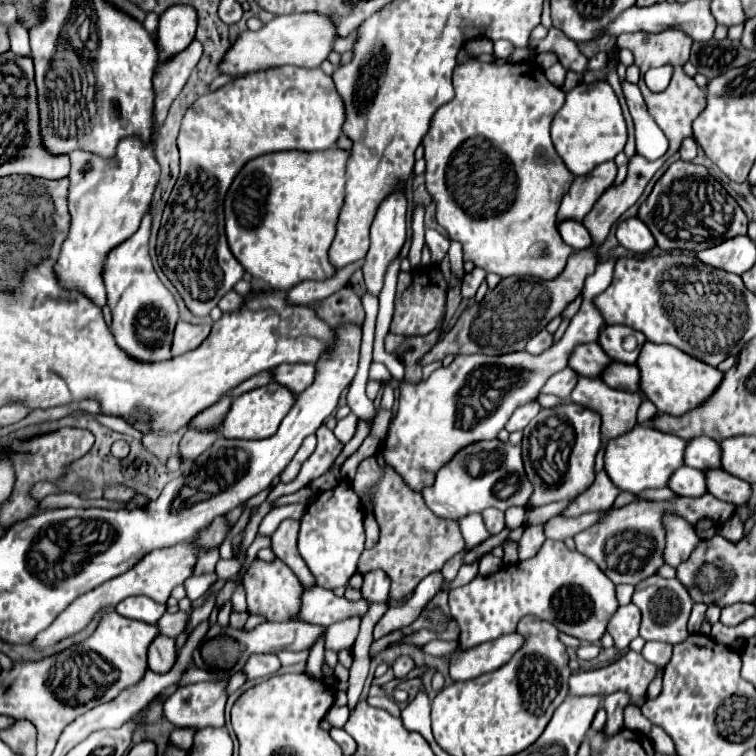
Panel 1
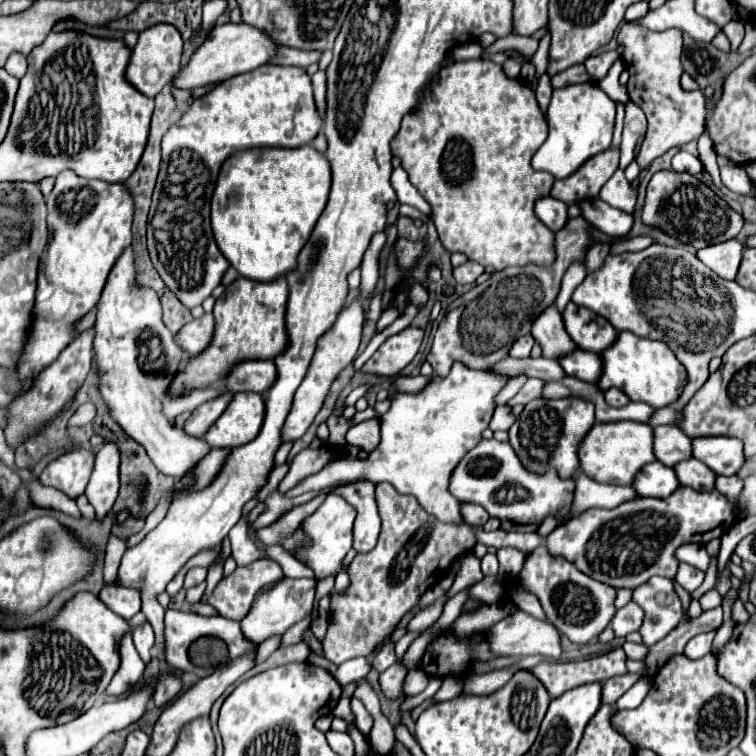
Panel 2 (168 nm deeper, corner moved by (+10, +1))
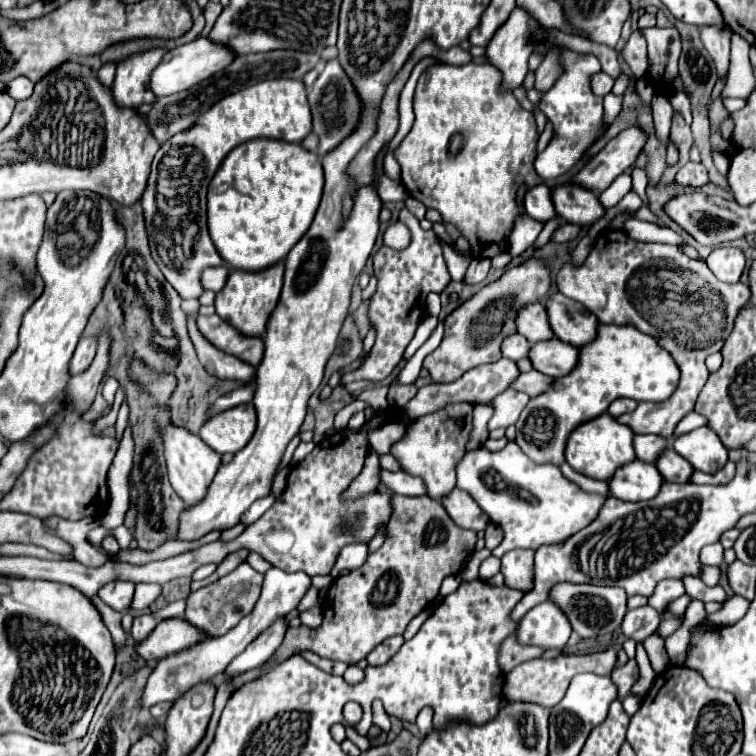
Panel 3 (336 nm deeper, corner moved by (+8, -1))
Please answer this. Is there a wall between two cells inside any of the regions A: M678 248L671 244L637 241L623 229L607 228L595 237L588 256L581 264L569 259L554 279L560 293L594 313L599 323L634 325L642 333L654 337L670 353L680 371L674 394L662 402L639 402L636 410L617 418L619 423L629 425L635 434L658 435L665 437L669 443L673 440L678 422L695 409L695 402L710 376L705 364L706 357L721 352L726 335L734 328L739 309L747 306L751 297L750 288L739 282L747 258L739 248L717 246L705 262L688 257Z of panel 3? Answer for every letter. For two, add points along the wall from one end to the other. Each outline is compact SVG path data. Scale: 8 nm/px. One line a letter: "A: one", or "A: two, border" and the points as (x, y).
A: two, border (705, 261), (707, 267), (720, 280), (730, 283), (739, 282)

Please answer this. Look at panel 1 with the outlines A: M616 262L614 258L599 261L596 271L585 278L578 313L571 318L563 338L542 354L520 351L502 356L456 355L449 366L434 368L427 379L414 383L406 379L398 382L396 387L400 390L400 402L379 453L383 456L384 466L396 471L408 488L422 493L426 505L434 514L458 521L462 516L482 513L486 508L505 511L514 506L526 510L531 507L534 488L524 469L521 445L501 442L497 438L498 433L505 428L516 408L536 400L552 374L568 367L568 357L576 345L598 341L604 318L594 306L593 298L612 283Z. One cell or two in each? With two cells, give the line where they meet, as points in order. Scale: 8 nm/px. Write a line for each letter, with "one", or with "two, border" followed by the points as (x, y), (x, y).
A: two, border (496, 437), (481, 439), (464, 447), (436, 473), (433, 484), (421, 492)

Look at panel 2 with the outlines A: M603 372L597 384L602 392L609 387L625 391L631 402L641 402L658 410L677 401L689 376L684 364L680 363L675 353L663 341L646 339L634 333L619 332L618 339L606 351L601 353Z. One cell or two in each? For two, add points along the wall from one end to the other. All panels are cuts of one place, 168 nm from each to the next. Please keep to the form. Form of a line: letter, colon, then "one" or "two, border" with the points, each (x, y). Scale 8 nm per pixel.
A: one

